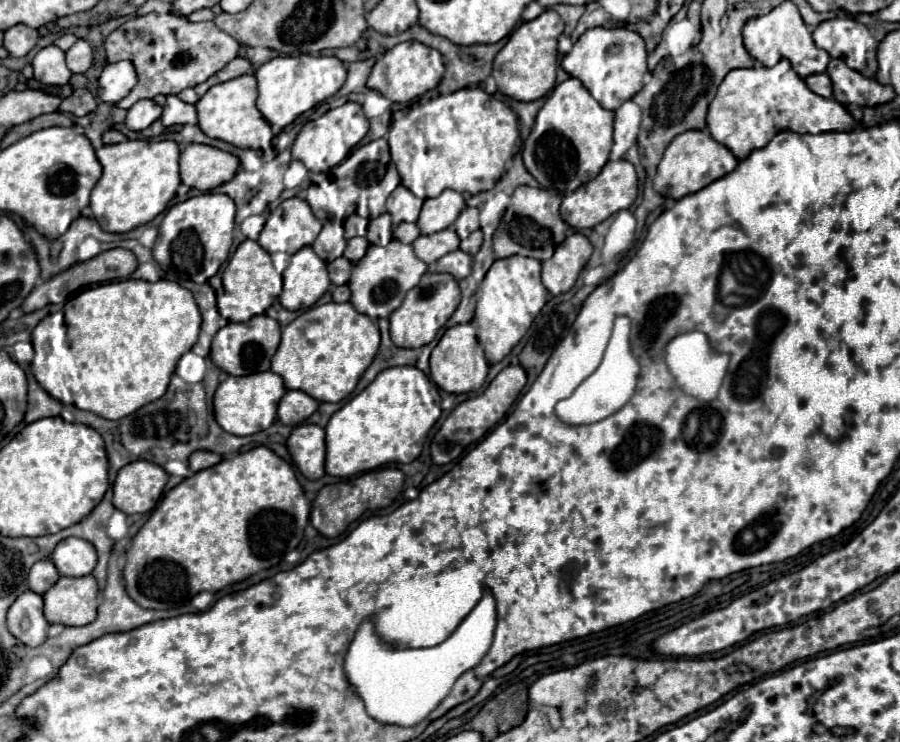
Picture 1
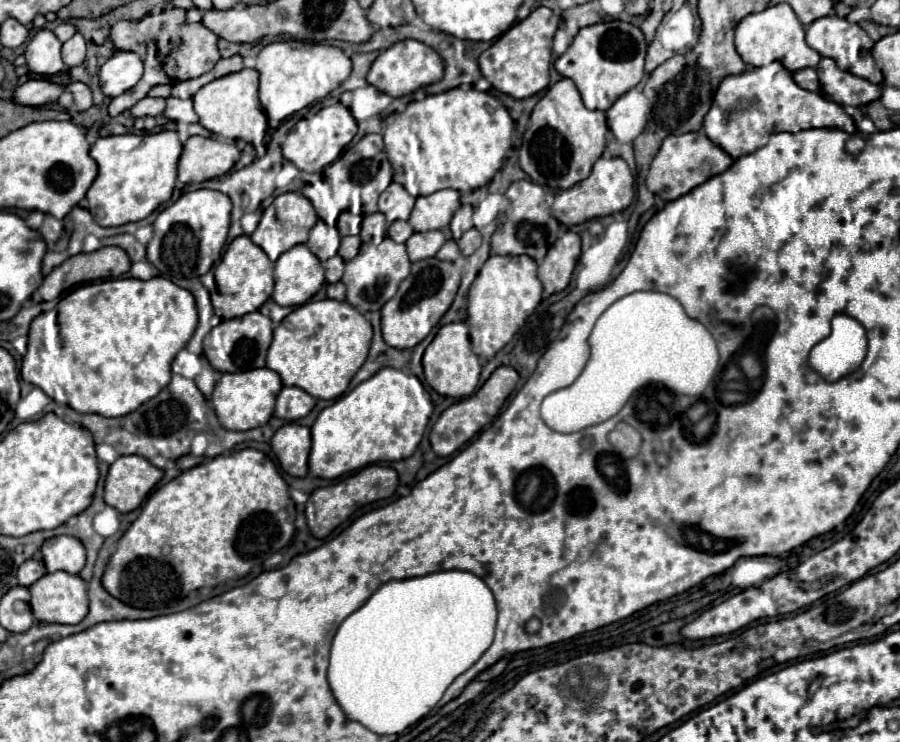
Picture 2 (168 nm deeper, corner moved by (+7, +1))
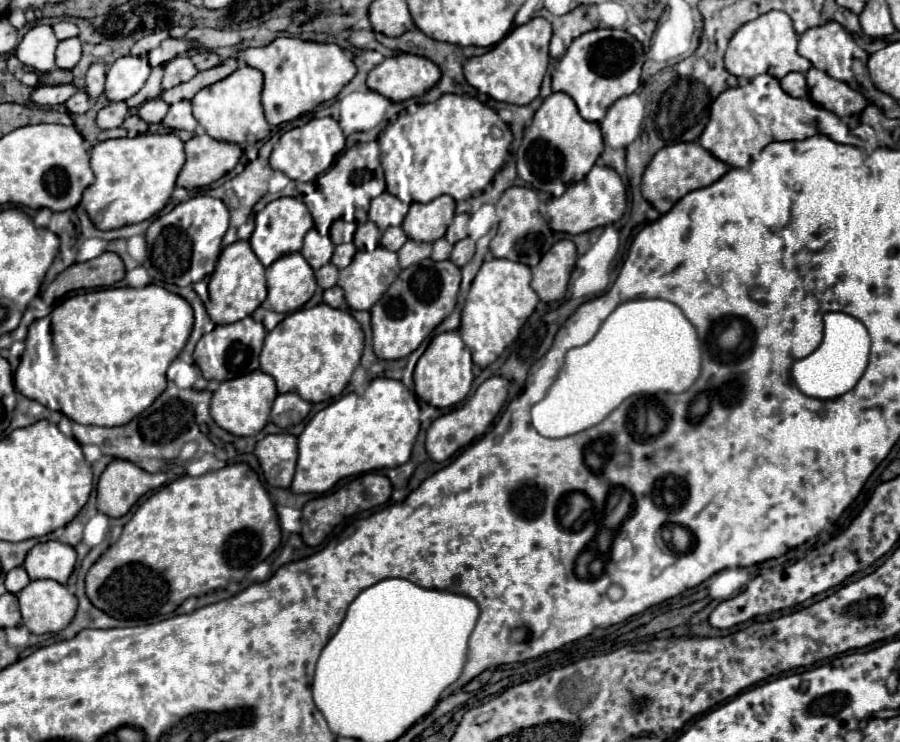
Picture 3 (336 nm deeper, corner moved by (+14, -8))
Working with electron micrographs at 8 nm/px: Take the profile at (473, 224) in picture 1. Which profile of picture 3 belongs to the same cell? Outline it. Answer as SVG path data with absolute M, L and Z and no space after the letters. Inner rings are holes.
M465 213L463 215L455 215L453 223L449 225L449 229L445 233L445 239L449 243L457 243L457 241L465 239L467 237L467 221L469 221L469 215L465 215Z

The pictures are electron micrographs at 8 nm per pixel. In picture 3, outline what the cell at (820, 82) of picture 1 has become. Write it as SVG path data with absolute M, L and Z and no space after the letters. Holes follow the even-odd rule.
M787 73L781 79L781 89L789 93L791 97L809 97L809 89L807 89L803 73Z

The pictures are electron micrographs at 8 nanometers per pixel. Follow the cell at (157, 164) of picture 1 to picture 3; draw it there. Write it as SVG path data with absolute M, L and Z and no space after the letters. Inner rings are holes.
M143 133L137 137L99 141L91 149L91 169L95 173L95 181L85 189L81 205L95 227L103 231L141 223L157 215L167 205L183 163L183 141L175 133Z

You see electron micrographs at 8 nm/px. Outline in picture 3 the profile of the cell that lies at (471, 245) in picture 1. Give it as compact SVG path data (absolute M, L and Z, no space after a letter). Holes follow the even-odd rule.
M461 239L461 243L457 243L453 247L453 253L451 253L451 261L457 265L457 267L463 267L465 263L469 263L469 259L475 255L475 241L473 239Z

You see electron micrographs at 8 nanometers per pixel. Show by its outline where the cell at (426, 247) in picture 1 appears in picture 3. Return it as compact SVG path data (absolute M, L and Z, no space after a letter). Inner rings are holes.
M409 239L405 243L405 247L401 247L401 251L397 251L399 255L399 265L405 269L405 267L411 267L413 263L419 263L421 259L427 259L431 255L431 243L419 243L419 241L413 241Z

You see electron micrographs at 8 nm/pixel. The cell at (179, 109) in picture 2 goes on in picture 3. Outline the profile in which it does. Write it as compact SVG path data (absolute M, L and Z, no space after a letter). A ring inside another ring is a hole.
M191 101L173 103L171 109L169 109L169 113L163 119L163 125L169 127L169 129L173 129L173 131L181 131L181 129L185 129L185 131L197 131L199 123L197 123L197 119L191 113Z

